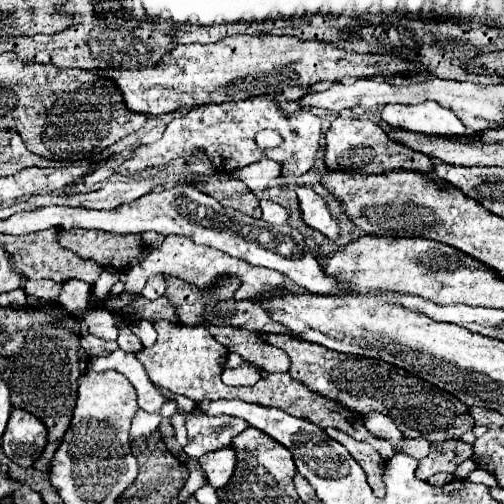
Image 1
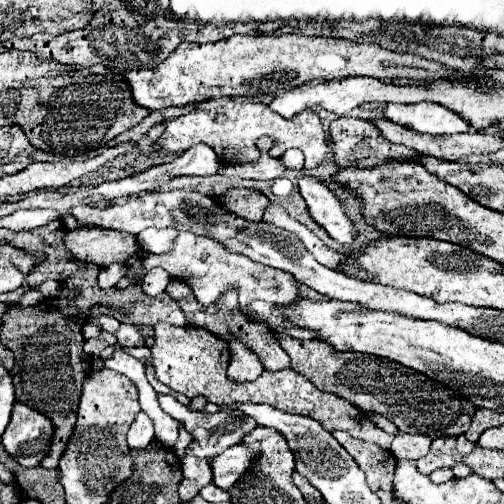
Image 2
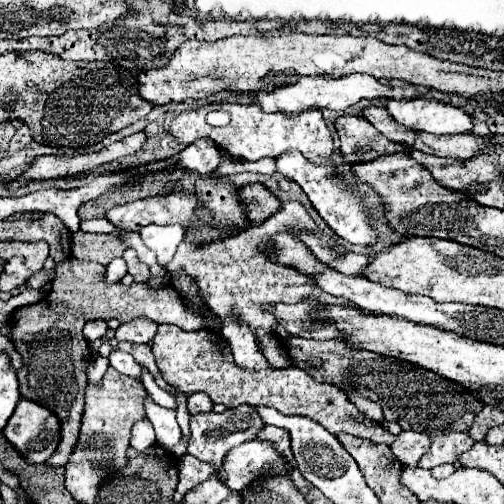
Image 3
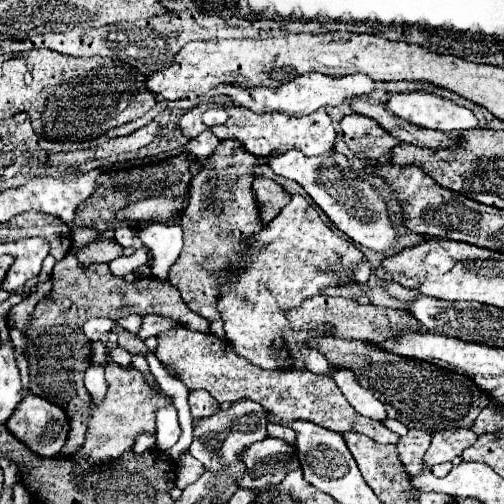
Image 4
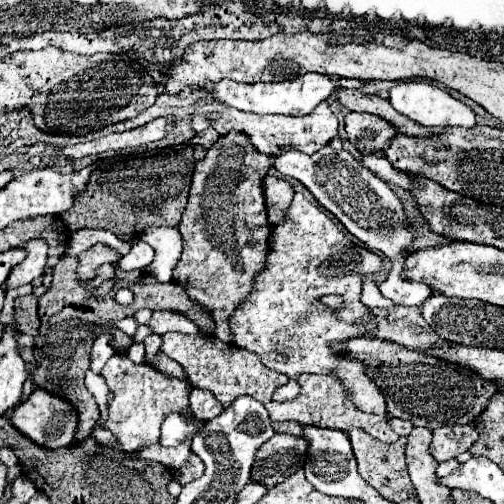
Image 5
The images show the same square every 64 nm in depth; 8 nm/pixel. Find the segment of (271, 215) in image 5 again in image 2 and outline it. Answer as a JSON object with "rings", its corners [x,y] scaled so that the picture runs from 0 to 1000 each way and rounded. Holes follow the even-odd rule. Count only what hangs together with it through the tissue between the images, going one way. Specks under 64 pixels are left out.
{"rings":[[[452,373],[437,389],[437,397],[452,417],[504,440],[516,440],[524,413],[532,409],[532,393],[524,385],[516,385],[512,377],[492,377],[492,373]]]}

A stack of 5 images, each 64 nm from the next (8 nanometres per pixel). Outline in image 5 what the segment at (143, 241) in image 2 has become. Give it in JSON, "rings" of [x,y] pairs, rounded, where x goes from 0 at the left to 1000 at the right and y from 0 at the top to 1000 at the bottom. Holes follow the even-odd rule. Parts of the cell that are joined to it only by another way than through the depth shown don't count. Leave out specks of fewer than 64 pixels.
{"rings":[[[306,448],[290,452],[278,464],[278,476],[286,476],[294,488],[306,492],[310,508],[302,524],[294,528],[294,544],[313,552],[317,560],[341,556],[341,532],[349,528],[349,516],[361,504],[361,468],[353,452],[329,452],[329,448]]]}

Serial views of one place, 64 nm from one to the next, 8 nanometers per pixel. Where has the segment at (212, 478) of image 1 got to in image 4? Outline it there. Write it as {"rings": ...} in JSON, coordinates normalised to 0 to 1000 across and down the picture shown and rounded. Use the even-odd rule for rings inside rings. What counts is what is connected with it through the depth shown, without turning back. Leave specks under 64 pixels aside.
{"rings":[[[548,869],[496,881],[476,897],[476,913],[488,937],[472,952],[472,968],[492,972],[516,972],[556,960],[575,933],[595,929],[583,885],[560,881],[560,873]]]}

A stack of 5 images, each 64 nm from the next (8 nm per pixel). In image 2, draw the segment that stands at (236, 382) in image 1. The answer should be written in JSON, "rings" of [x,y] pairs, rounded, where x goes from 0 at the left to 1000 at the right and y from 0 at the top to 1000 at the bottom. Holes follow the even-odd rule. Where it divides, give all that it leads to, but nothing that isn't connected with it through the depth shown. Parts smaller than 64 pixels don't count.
{"rings":[[[460,675],[460,718],[452,726],[448,746],[460,758],[500,758],[520,742],[520,722],[508,702],[500,702],[480,679]]]}

